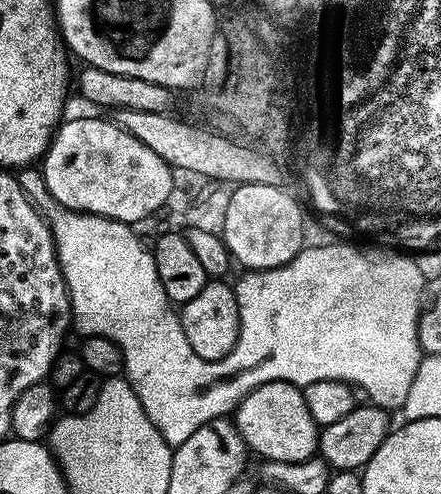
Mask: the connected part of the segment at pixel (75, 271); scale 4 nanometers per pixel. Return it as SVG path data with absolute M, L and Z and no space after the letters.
M23 169L18 172L17 178L23 192L31 198L43 213L51 232L55 238L55 252L59 258L59 268L63 274L63 280L67 286L67 292L71 298L71 318L74 330L79 330L83 337L99 336L108 338L115 342L121 351L123 358L122 374L131 383L133 393L137 393L137 401L141 401L141 409L145 409L145 417L157 425L157 433L165 437L165 441L173 449L181 445L181 441L186 441L191 434L197 433L201 425L209 425L209 421L222 419L230 416L238 407L240 401L253 389L257 389L266 383L294 383L296 387L302 389L308 387L313 381L325 381L326 379L340 379L343 383L350 383L352 388L364 391L368 395L370 402L376 407L384 409L402 408L405 397L409 397L409 385L413 385L413 377L417 377L417 369L421 352L419 350L419 305L423 301L423 289L425 286L425 274L411 259L403 253L391 253L388 259L379 259L374 263L367 255L362 255L355 247L346 247L343 241L329 241L324 247L304 246L303 250L280 267L265 269L264 271L253 271L250 269L242 272L239 283L237 282L237 294L239 296L239 336L233 345L233 349L220 359L202 359L193 353L193 345L185 337L181 329L181 321L176 308L168 299L165 289L161 285L161 277L157 277L157 265L155 256L141 245L138 234L128 224L118 223L116 219L106 219L100 215L90 215L84 211L70 211L63 207L49 193L49 189L43 180L43 172L39 169Z

